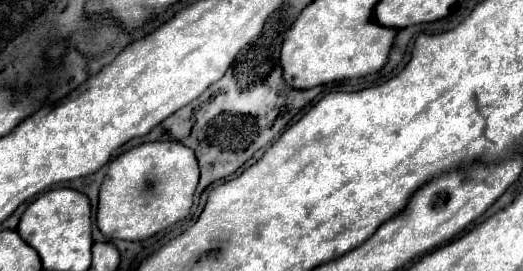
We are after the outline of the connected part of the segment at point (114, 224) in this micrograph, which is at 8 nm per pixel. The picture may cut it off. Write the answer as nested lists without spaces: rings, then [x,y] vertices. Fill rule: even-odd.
[[[149,142],[149,144],[135,146],[109,164],[109,172],[99,192],[97,226],[111,240],[113,238],[131,240],[133,238],[131,234],[135,234],[135,228],[143,228],[145,232],[153,228],[161,228],[161,226],[149,226],[141,218],[141,210],[161,210],[165,220],[163,226],[165,224],[173,226],[175,222],[183,220],[189,214],[197,182],[199,182],[199,166],[197,166],[195,154],[191,148],[183,146],[181,142]],[[151,172],[155,172],[157,176],[157,188],[149,198],[143,198],[139,194],[139,182],[145,182]],[[129,214],[137,214],[137,216],[131,218]]]

